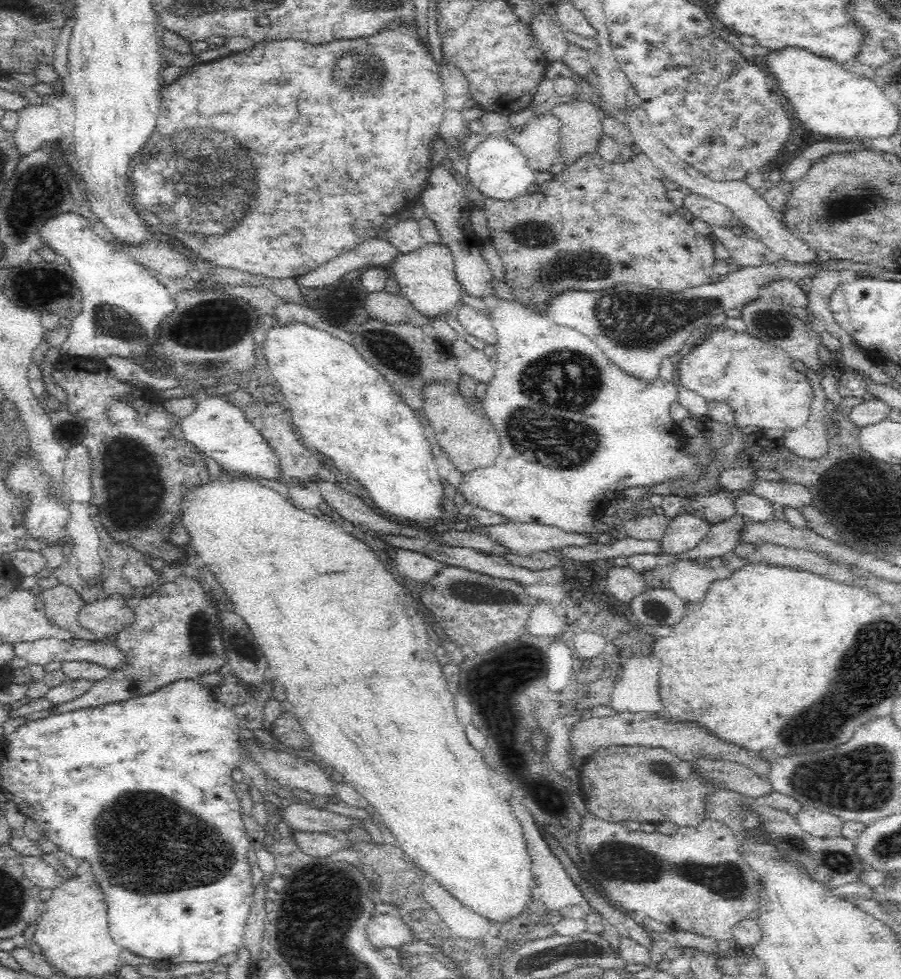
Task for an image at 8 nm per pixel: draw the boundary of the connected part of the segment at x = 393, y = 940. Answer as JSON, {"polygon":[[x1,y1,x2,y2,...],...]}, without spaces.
{"polygon":[[396,911,372,917,367,926,370,943,380,948,398,948,412,943,416,938,414,929,404,922,406,920,402,919]]}

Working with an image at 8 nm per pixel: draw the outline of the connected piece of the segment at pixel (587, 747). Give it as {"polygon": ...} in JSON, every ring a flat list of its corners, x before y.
{"polygon":[[655,712,622,713,612,716,595,717,582,720,574,726,572,745,576,747,576,756,572,760,572,767,579,769,590,754,598,748,618,748,620,745,642,745,647,747,663,748,680,757,683,761,691,761,696,757,720,758,742,763,760,777,768,777,771,761,760,757,759,753,752,752,736,743,730,743,718,736,714,731,700,726,696,721,672,721,662,719]]}

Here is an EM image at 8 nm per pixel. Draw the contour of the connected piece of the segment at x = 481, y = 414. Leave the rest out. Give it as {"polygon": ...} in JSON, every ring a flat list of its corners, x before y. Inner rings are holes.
{"polygon":[[430,384,424,390,424,398,424,417,432,426,436,442,446,452,451,467,464,474,470,469,490,466,494,462,501,449,500,435,476,397,466,399,458,393,458,389,452,390,447,384]]}

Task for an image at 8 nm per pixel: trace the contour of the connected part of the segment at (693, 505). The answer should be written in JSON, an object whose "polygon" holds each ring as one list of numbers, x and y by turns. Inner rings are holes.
{"polygon":[[723,489,722,492,714,494,714,496,692,496,687,508,715,525,730,520,737,514,734,501,735,499,731,498,731,493]]}

